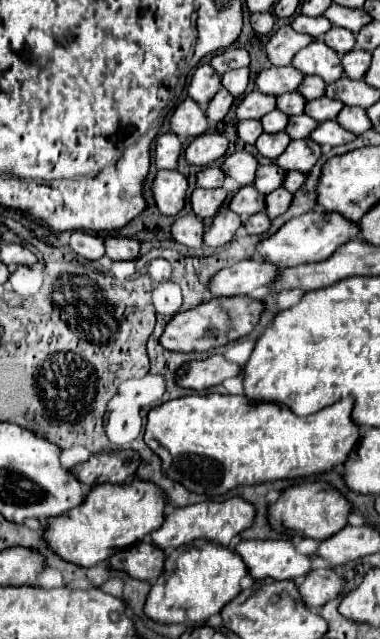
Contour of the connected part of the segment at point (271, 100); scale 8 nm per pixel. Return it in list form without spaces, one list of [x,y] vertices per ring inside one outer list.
[[[253,90],[251,94],[247,94],[243,98],[243,102],[239,102],[237,118],[239,120],[247,120],[247,118],[259,120],[259,118],[263,118],[265,114],[269,114],[275,108],[277,108],[277,96]]]

